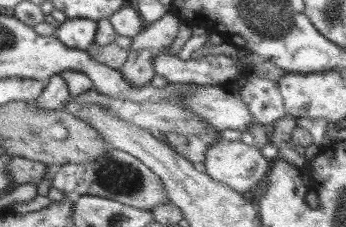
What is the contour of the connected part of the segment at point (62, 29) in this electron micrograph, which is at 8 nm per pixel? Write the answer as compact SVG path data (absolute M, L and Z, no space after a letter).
M66 18L53 35L69 49L88 50L94 43L96 29L96 21L82 18Z

